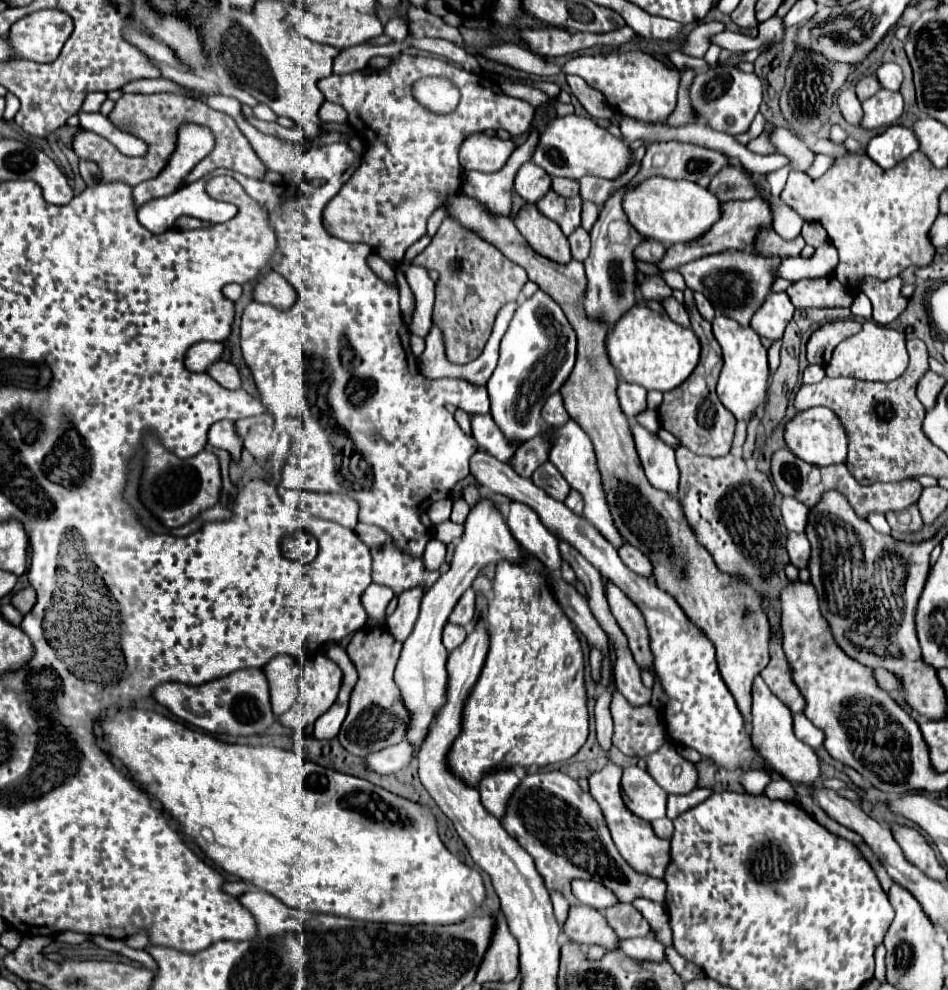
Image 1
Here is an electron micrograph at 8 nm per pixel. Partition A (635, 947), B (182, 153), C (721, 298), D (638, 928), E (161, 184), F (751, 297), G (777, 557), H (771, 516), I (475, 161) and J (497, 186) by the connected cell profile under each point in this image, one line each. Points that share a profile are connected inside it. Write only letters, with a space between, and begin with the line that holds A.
A
B E
C F
D
G H
I
J

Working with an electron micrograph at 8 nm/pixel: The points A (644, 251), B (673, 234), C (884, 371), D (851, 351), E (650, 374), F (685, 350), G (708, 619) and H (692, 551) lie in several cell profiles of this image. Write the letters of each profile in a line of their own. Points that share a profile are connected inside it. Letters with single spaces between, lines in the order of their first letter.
A
B
C D
E F
G H

